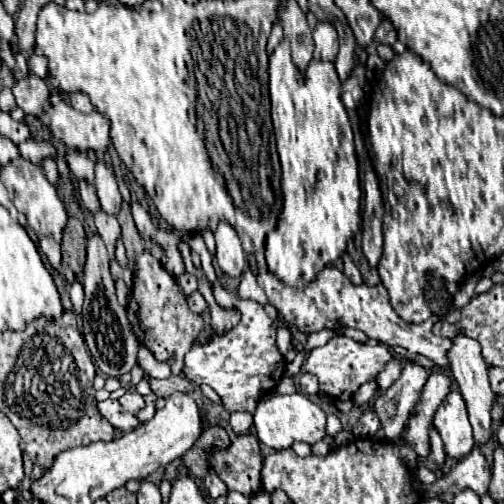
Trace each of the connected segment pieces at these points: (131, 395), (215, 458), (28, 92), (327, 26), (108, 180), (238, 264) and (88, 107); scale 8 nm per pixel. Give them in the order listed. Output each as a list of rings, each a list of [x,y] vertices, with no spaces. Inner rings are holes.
[[[128,390],[120,400],[118,400],[120,404],[122,404],[122,408],[126,410],[126,412],[130,412],[130,414],[138,414],[144,406],[146,406],[146,402],[144,402],[144,398],[136,392],[136,390]]]
[[[242,434],[230,448],[212,452],[210,466],[218,470],[218,476],[226,482],[228,490],[236,490],[244,496],[254,496],[262,490],[262,454],[258,440],[252,434]]]
[[[28,74],[24,80],[16,80],[12,86],[18,108],[22,108],[30,116],[38,116],[44,108],[44,100],[48,98],[48,86],[36,74]]]
[[[318,22],[314,28],[314,58],[318,60],[334,60],[338,52],[338,34],[330,22]]]
[[[98,160],[95,164],[95,186],[102,204],[102,210],[106,214],[116,216],[120,212],[120,204],[122,204],[122,196],[118,192],[118,184],[114,178],[114,172],[102,162]]]
[[[220,222],[216,232],[216,260],[224,274],[232,278],[240,278],[246,266],[246,254],[242,250],[242,244],[238,240],[236,230],[228,222]]]
[[[72,92],[70,94],[70,104],[80,112],[94,112],[94,106],[92,106],[88,94],[84,94],[84,92]]]

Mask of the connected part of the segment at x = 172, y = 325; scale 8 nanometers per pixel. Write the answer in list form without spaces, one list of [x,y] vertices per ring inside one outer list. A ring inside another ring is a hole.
[[[142,252],[136,262],[134,290],[132,290],[132,298],[128,304],[128,320],[132,324],[132,330],[138,338],[138,342],[144,344],[146,348],[150,348],[150,352],[154,354],[156,360],[162,360],[162,362],[166,362],[170,358],[174,360],[172,376],[168,380],[150,378],[152,392],[156,396],[164,396],[164,398],[178,390],[192,392],[192,384],[184,376],[180,376],[180,370],[182,370],[180,360],[184,360],[184,352],[186,352],[182,344],[192,344],[192,340],[198,338],[198,334],[202,330],[202,316],[194,314],[188,308],[186,296],[178,288],[176,278],[172,274],[168,274],[150,252]]]

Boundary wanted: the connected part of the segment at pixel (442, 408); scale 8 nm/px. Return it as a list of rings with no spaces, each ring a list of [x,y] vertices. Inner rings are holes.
[[[452,390],[438,406],[434,416],[434,428],[440,432],[448,456],[464,458],[474,448],[466,402],[460,390]]]

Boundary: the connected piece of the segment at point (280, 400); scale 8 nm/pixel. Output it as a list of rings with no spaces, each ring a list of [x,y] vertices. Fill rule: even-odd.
[[[300,392],[290,396],[270,394],[268,398],[260,400],[254,412],[254,426],[260,442],[264,442],[268,448],[282,450],[282,448],[290,448],[294,442],[316,444],[318,440],[322,440],[326,436],[326,414],[316,402],[312,402],[308,396]]]

